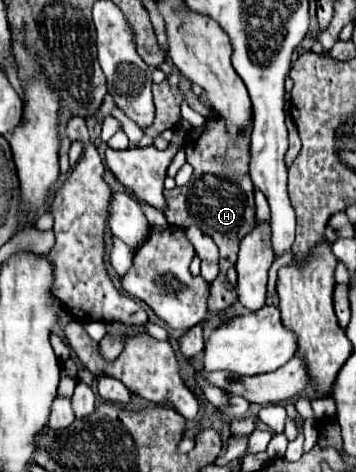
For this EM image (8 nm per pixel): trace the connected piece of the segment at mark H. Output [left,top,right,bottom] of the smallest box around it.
[162,117,256,311]

